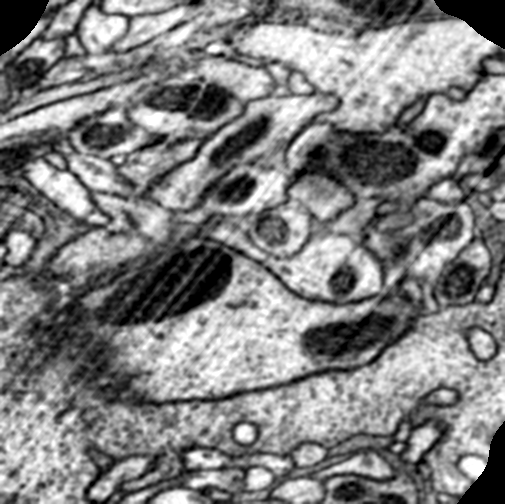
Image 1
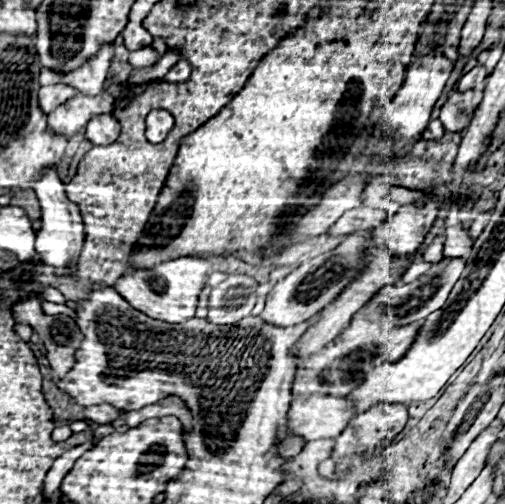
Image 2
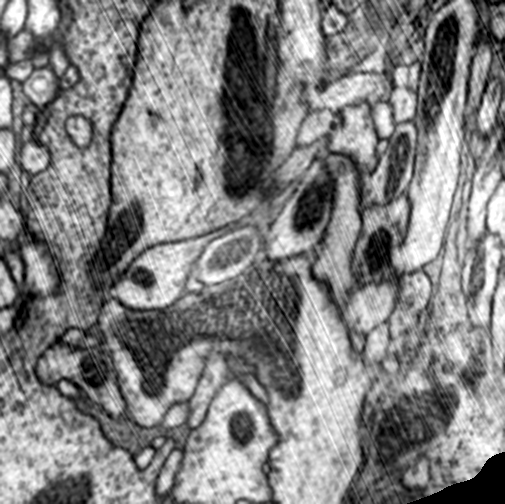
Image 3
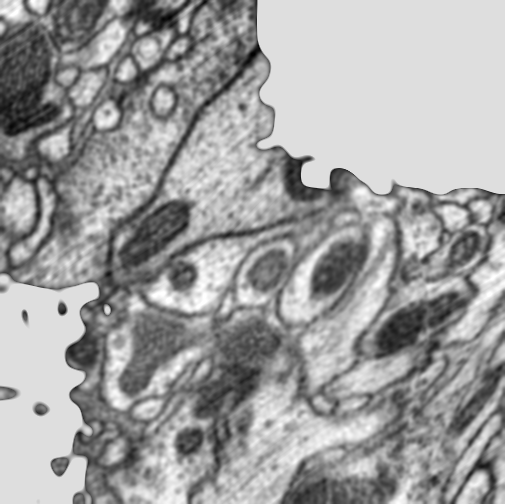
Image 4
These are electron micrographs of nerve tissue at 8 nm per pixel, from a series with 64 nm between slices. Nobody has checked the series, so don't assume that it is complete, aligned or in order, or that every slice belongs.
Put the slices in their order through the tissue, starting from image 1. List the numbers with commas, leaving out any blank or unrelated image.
1, 4, 3, 2

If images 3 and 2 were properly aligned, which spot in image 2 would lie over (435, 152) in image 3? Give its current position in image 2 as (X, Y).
(480, 291)

